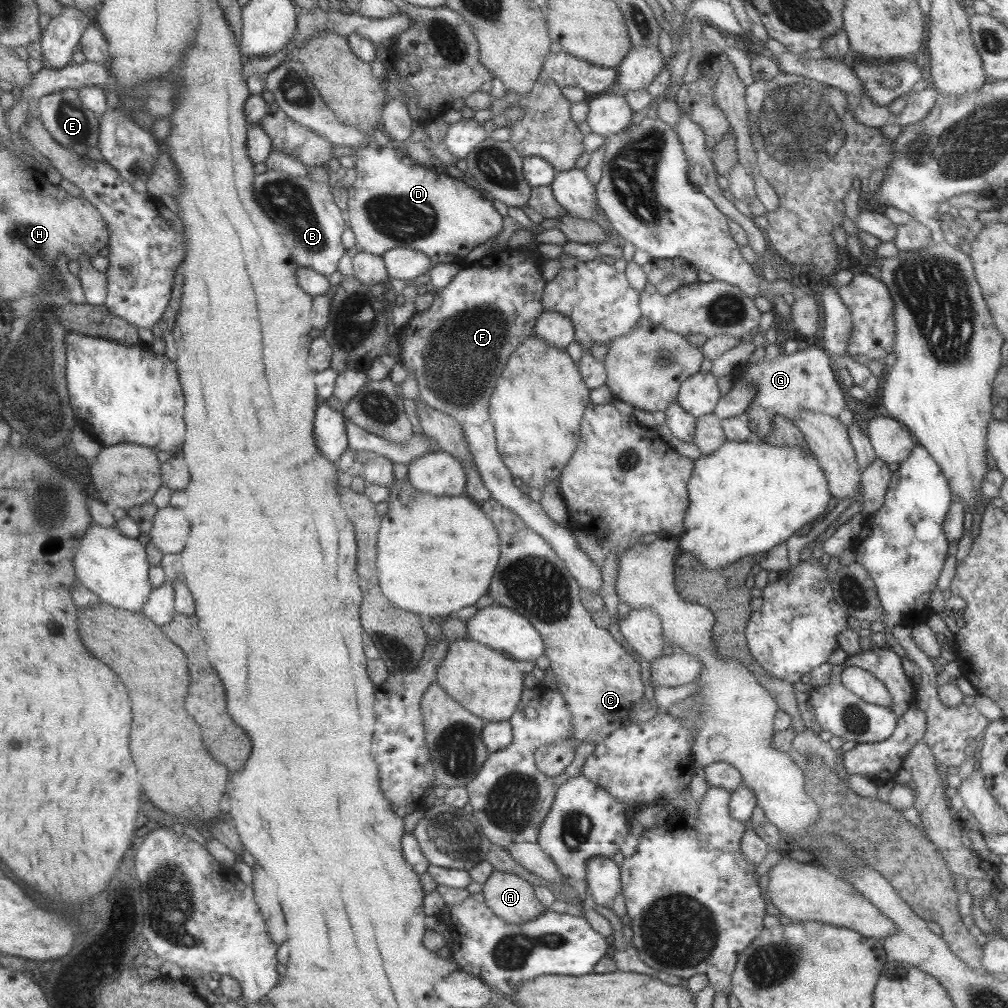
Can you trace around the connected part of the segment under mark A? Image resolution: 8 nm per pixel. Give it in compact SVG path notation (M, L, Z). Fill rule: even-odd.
M494 870L484 883L483 893L493 913L509 923L531 921L547 910L536 898L535 885L516 874Z

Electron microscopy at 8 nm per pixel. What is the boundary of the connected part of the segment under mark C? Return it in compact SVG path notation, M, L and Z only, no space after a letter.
M490 498L480 502L480 507L492 520L500 537L500 562L490 584L490 594L498 604L516 610L538 630L545 644L545 655L550 659L550 668L557 679L556 690L562 693L573 714L570 736L541 746L535 752L535 763L540 772L548 776L556 776L562 774L573 761L575 746L578 743L593 742L597 745L618 728L631 723L634 704L644 701L644 682L640 675L640 661L632 658L612 637L609 630L596 626L592 614L581 602L581 587L566 568L564 561L543 536L528 528L516 513L502 506L497 500Z

